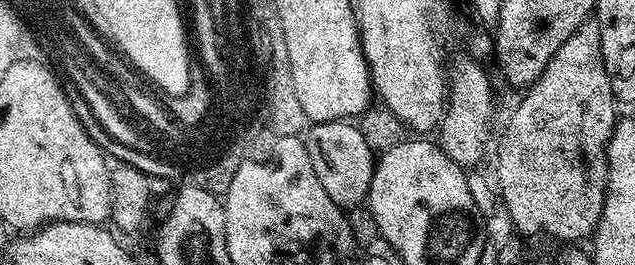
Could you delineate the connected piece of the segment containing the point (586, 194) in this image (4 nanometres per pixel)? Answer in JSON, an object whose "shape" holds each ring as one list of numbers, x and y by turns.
{"shape":[[588,17,577,26,577,30,565,41,565,46,553,54,549,66,537,78,537,82,531,85,522,93,523,101,515,108,515,113,511,116,511,121,507,124,507,129,503,132,503,137,499,140,499,157,495,160,495,176,499,179,499,192,503,195,503,204,507,207,507,216,511,219,511,224,523,236,552,236,559,242,583,242,587,236,590,237,599,224,599,219,603,213,603,203,607,193,607,143,617,123,615,107,617,101,613,90,609,86,609,74,605,74,605,62,601,54,601,26,594,17]]}

